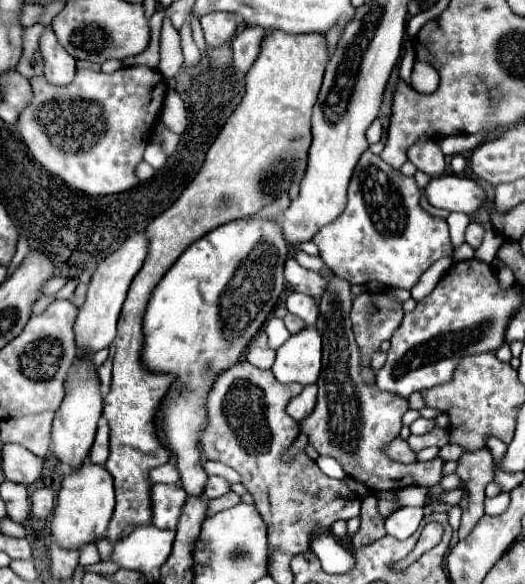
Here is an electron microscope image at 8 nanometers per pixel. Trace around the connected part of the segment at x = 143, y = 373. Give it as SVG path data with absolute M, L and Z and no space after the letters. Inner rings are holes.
M280 30L266 34L260 54L246 74L244 98L210 146L204 166L180 198L148 226L148 258L132 280L128 298L120 312L118 334L114 338L116 354L112 386L104 396L102 412L110 426L110 456L106 460L106 468L114 476L116 488L116 508L108 526L110 540L118 540L122 530L130 524L150 524L152 482L148 474L152 468L158 468L170 460L170 452L158 440L154 414L160 400L168 392L172 378L150 374L140 362L144 342L142 314L150 300L150 292L192 242L226 222L260 212L266 204L270 204L270 200L276 200L278 194L288 192L294 180L302 180L312 140L312 106L316 104L328 58L330 50L324 36L286 34Z

